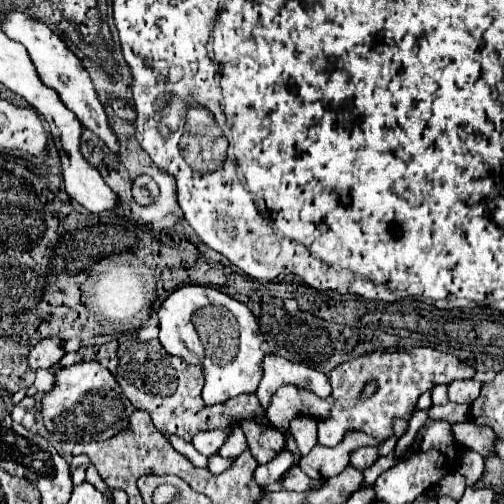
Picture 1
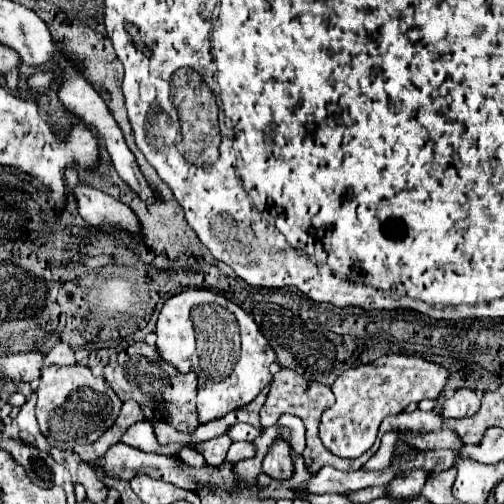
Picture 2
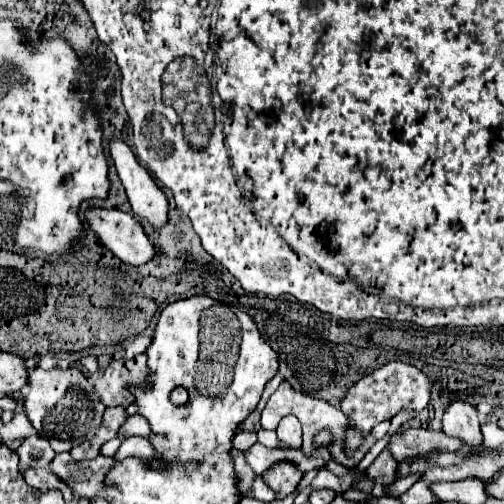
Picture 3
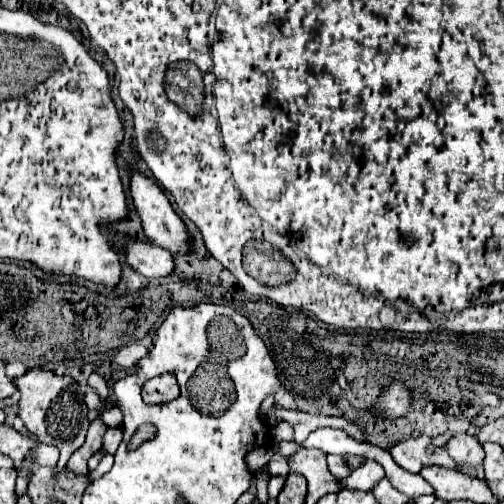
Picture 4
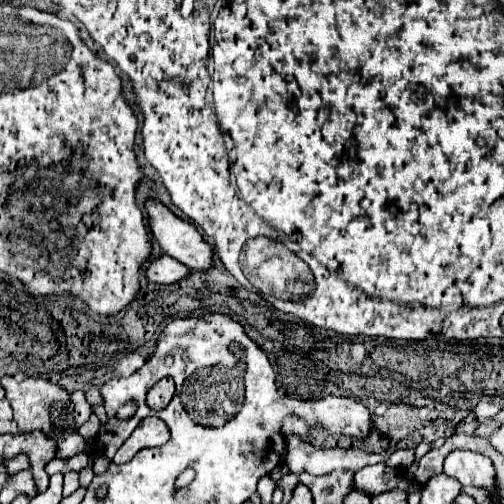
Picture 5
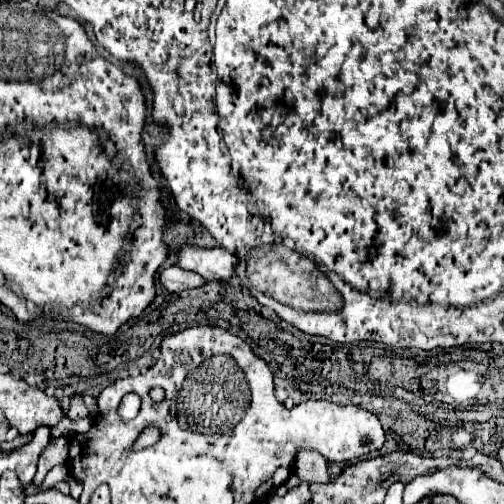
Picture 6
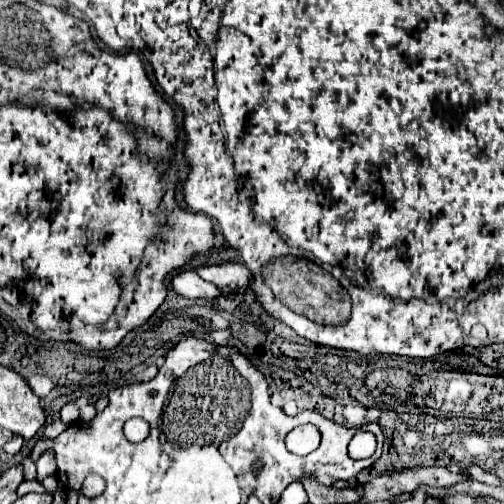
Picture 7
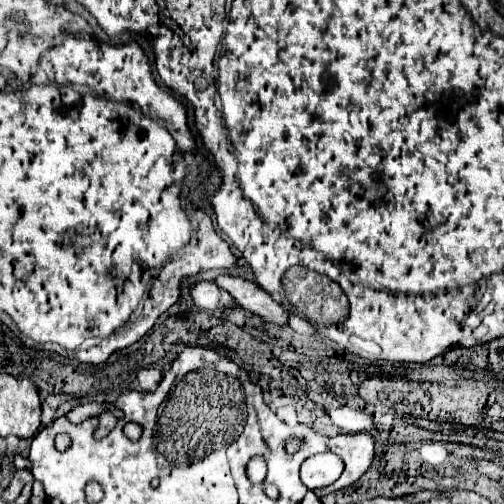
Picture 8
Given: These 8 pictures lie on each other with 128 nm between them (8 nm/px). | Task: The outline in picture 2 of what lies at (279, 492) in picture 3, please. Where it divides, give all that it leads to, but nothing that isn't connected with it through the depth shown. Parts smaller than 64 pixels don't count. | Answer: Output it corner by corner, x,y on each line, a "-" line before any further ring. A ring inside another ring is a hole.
284,440
274,442
272,450
268,452
268,456
264,458
262,464
262,472
276,478
276,480
288,480
288,476
292,476
292,458
290,458
290,448

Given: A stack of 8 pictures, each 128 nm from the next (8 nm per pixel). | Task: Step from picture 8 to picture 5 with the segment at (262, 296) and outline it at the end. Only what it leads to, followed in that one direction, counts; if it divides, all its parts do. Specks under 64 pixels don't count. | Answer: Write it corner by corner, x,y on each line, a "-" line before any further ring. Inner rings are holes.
150,200
146,204
150,230
160,242
164,254
176,258
192,270
208,270
214,264
214,250
202,240
200,232
190,224
174,216
162,202

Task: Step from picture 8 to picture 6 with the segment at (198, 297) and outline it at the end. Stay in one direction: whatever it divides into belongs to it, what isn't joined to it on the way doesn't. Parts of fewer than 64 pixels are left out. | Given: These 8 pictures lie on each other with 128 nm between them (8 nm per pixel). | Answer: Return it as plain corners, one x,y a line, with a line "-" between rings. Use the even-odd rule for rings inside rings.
170,266
164,268
160,272
160,282
164,284
164,288
168,292
184,292
184,290
192,290
192,288
200,288
204,284
208,284
202,276
198,276
196,272
186,272
180,266

